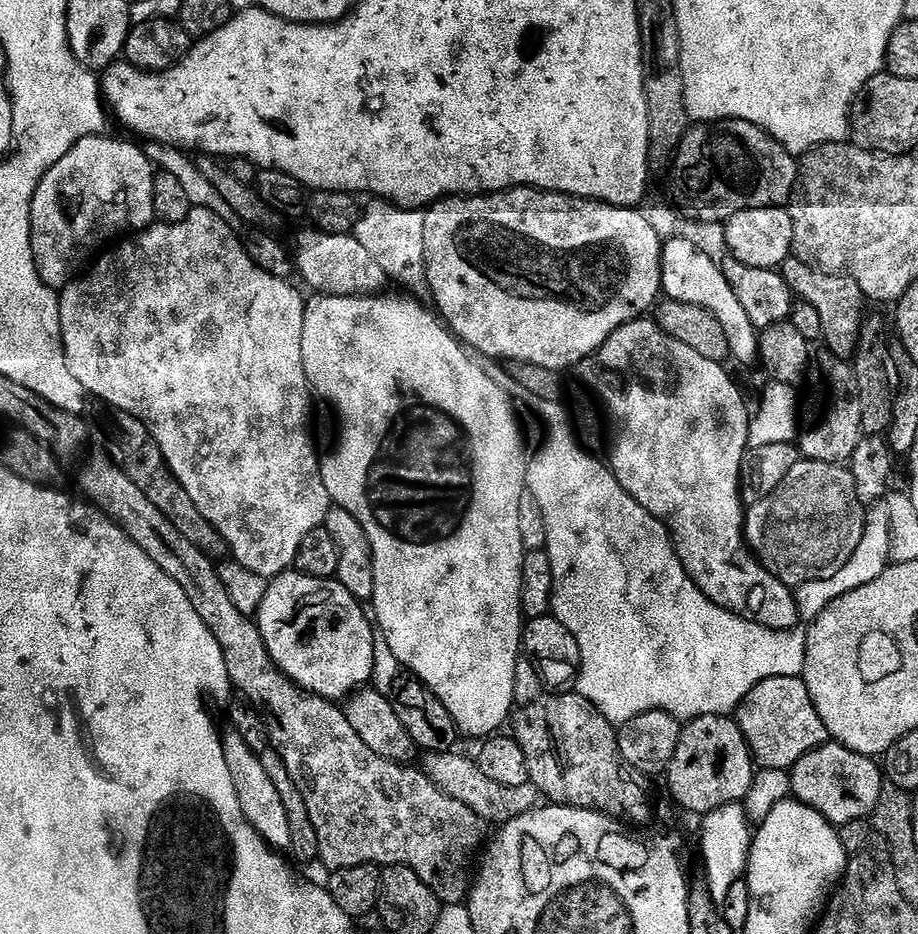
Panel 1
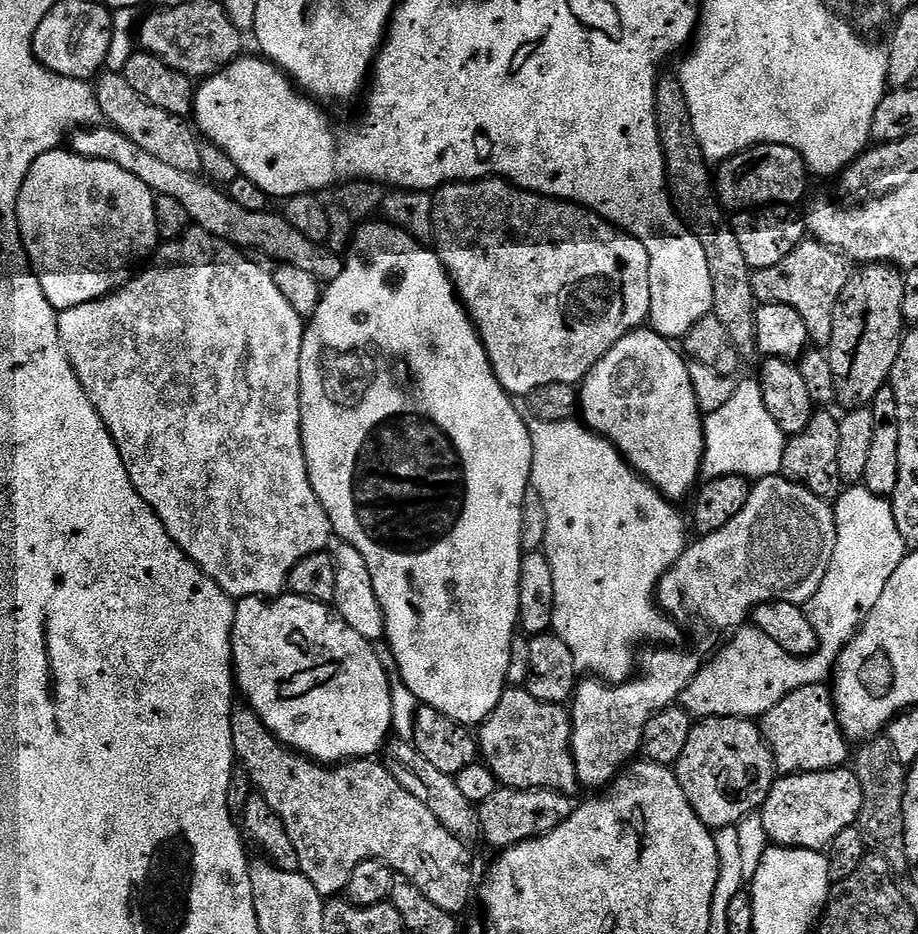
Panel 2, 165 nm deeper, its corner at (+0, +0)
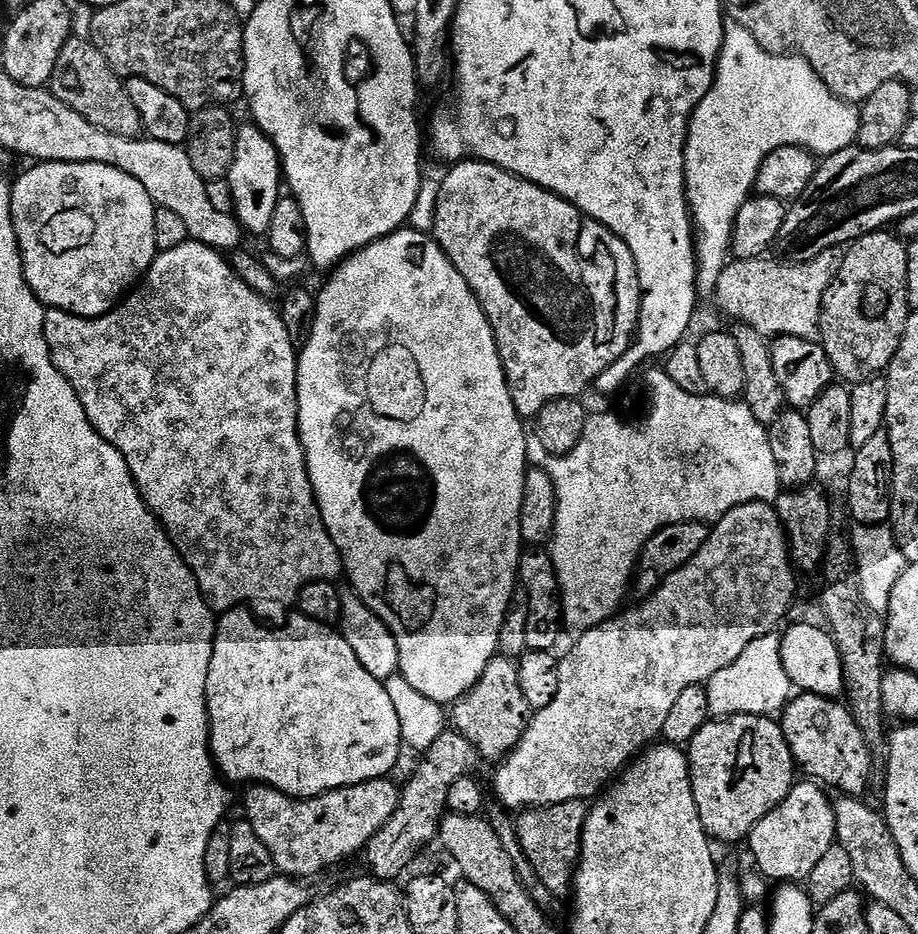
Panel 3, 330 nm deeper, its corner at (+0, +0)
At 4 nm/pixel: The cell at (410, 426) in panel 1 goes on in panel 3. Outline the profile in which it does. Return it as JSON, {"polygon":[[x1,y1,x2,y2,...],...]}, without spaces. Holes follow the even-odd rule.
{"polygon":[[405,226,400,231,392,232,389,236,383,236,381,240,375,240,370,246,358,250,347,260,336,265,329,276,332,277,325,282,324,289,318,292,316,296,314,330,307,342,299,349,296,362,296,385,298,386,298,406,300,407,298,410,298,426,300,427,300,441,304,447,304,457,308,463,310,482,320,507,322,522,326,526,334,546,340,552,343,571,346,576,352,579,353,585,351,584,351,587,363,604,386,625,390,630,390,634,394,634,394,638,398,642,398,654,400,655,399,675,404,676,406,682,410,682,410,686,414,686,414,690,418,690,418,694,426,694,426,698,430,698,434,702,451,706,463,698,467,692,471,691,472,687,482,678,486,666,490,666,490,662,498,655,502,622,506,618,513,595,518,588,520,554,522,551,520,511,522,510,524,494,524,477,530,469,530,461,528,459,529,433,527,431,524,432,525,421,514,410,514,402,508,393,508,379,496,349,496,339,492,333,490,322,482,310,482,306,478,302,476,295,470,290,470,286,466,286,466,278,462,278,462,274,458,274,458,270,450,262,450,258,441,250,440,245,436,243,429,233,416,232,415,229]]}

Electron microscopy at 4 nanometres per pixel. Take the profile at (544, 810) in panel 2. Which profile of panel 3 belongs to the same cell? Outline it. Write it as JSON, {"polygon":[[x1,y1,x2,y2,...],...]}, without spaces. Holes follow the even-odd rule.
{"polygon":[[571,800,542,808,530,808,515,817,518,842,530,866,534,866,534,874,538,874,554,898,560,898,567,892,569,895,573,891,574,873,580,862,580,847,589,811,589,805,585,801]]}

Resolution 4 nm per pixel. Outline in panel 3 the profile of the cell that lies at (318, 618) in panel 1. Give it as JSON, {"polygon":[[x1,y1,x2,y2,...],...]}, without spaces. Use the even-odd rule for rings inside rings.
{"polygon":[[241,606,223,613,216,626,216,636,212,640,210,674,206,674,208,746,212,749,212,758,219,775,229,785,244,784,243,786,273,788,297,800,309,800,339,788,349,788,355,784,365,784,371,780,391,777,392,767,400,760,402,741,398,713,394,711,394,706,390,702,390,694,386,694,384,681,374,678,374,675,358,662,357,655,350,650,350,642,346,642,346,638,335,627,319,624,310,618,296,614,285,628,280,628,277,632,256,632,256,620,248,611,247,607]]}

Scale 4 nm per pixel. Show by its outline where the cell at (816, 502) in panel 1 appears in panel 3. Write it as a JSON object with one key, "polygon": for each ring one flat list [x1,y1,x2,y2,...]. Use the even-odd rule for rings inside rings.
{"polygon":[[751,500,749,504,739,504,734,510,730,510,724,517,715,521,709,534,709,540,695,554,690,562,686,562,678,570,666,577,651,596,639,601,640,608,628,612,625,616,613,615,611,620,605,620,597,628,590,628,586,632,579,633,575,637,576,645,565,656,559,657,560,669,558,670,558,694,554,696,554,702,550,706,539,709,529,719,528,729,524,732,519,746,509,753,507,758,499,765,496,772,496,796,499,803,508,810,527,810,530,808,542,808,549,804,561,804,571,800,591,801,599,797,619,777,620,773,632,763,633,759,645,751,663,733,666,726,666,714,674,707,674,701,682,690,687,690,695,684,707,685,718,670,726,670,758,638,775,633,781,627,780,619,788,612,792,599,796,596,797,569,793,565,792,555,789,552,788,537,785,535,784,525,781,524,779,514,771,503,763,500]]}

